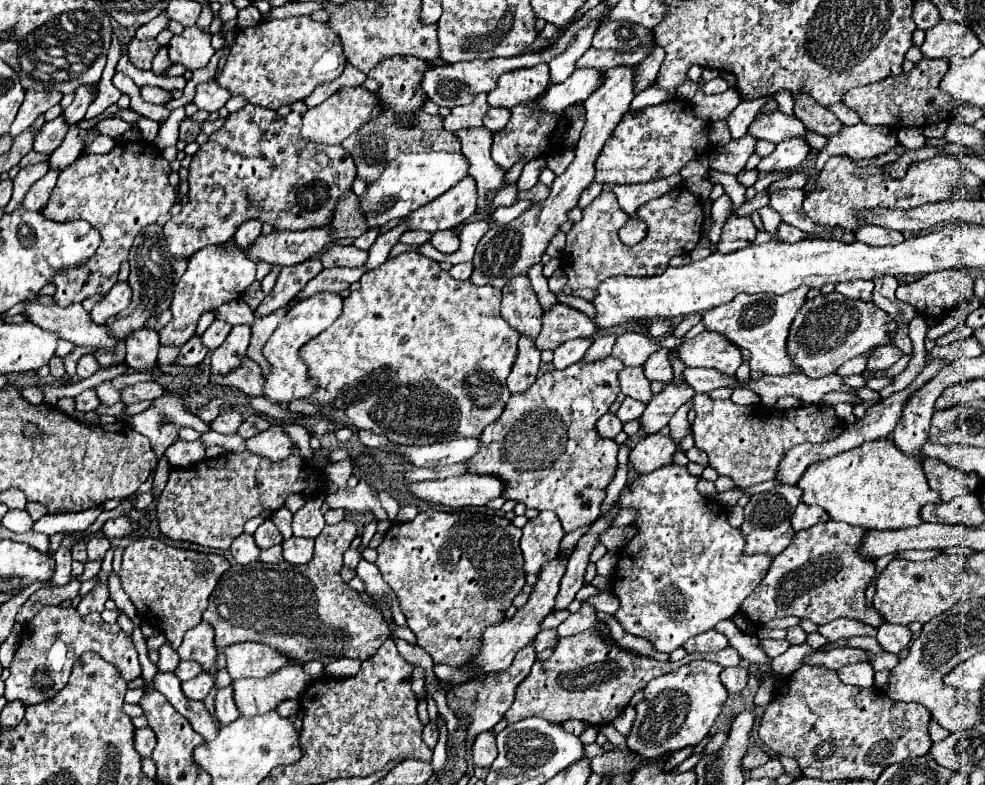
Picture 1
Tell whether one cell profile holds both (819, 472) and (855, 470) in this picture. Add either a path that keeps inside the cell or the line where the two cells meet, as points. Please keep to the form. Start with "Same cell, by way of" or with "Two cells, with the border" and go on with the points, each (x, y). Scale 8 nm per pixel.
Same cell, by way of (837, 475)

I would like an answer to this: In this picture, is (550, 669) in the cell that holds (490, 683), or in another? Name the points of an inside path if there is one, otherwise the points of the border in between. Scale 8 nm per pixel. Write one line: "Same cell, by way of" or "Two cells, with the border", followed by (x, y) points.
Two cells, with the border (504, 719), (505, 712), (511, 708), (515, 701), (516, 689), (529, 676), (536, 660)

